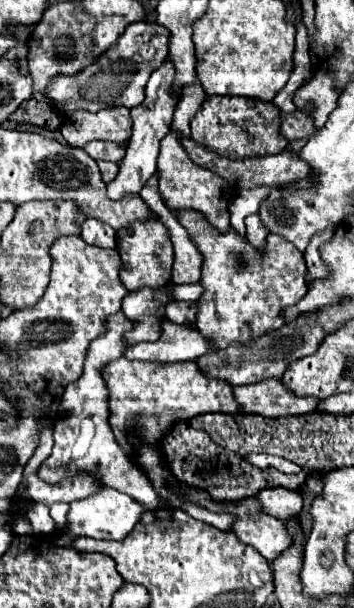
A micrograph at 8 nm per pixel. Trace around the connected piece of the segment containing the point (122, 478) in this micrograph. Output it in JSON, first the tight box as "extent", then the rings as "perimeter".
{"extent":[38,313,160,509],"perimeter":[[[116,313],[114,317],[108,317],[106,333],[102,333],[90,345],[90,353],[86,357],[82,377],[78,381],[72,381],[64,389],[60,411],[58,411],[56,425],[54,425],[54,449],[52,449],[52,455],[42,463],[38,475],[46,483],[58,483],[66,475],[76,475],[78,471],[86,471],[98,477],[106,487],[118,489],[134,497],[134,501],[138,501],[142,507],[156,509],[160,501],[150,481],[146,481],[146,477],[130,463],[128,455],[122,453],[122,449],[114,441],[112,429],[108,425],[108,415],[110,415],[108,401],[106,401],[108,389],[106,389],[106,383],[102,381],[102,367],[106,367],[106,363],[124,355],[122,353],[124,333],[130,331],[132,325],[134,323],[130,319],[126,319],[122,313]]]}

